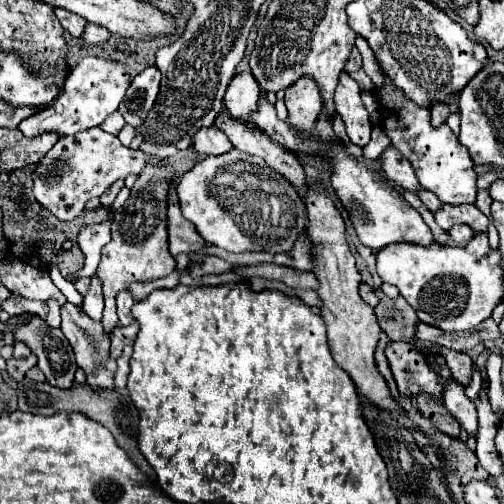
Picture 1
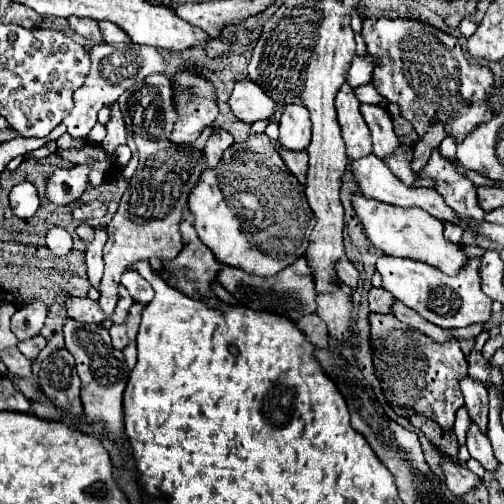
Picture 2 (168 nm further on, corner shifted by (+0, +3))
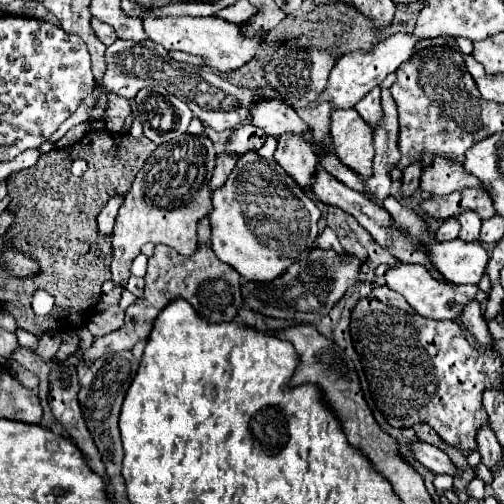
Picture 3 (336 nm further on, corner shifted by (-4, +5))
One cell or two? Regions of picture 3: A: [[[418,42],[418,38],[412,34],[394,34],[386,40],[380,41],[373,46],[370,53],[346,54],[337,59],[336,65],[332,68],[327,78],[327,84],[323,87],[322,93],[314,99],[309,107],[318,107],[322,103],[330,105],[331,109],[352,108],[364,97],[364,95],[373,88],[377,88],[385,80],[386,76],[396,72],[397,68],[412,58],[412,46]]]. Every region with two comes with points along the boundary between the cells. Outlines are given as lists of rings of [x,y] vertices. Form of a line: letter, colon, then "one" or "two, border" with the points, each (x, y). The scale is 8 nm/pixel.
A: one

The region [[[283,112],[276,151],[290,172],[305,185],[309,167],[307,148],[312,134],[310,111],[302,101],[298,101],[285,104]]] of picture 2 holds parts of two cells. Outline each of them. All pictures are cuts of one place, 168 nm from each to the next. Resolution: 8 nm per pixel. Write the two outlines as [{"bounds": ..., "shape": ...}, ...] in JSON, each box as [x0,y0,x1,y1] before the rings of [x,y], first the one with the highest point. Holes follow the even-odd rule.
[{"bounds":[277,101,312,150],"shape":[[[302,101],[288,103],[283,106],[283,114],[279,120],[279,137],[277,143],[288,150],[307,150],[312,134],[310,111]]]},{"bounds":[276,143,309,185],"shape":[[[276,143],[276,151],[278,155],[280,155],[280,158],[282,158],[284,164],[286,164],[286,167],[289,168],[290,172],[296,176],[302,185],[305,185],[309,167],[307,150],[288,150],[288,148],[282,146],[282,144]]]}]

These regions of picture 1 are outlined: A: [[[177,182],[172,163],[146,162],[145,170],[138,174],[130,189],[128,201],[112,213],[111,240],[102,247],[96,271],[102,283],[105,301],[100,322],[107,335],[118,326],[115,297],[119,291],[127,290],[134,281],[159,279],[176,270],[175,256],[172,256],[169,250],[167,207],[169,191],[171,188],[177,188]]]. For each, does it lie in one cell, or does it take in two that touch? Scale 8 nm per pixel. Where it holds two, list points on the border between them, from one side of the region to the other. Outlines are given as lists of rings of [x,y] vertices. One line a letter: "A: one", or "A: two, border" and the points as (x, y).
A: one

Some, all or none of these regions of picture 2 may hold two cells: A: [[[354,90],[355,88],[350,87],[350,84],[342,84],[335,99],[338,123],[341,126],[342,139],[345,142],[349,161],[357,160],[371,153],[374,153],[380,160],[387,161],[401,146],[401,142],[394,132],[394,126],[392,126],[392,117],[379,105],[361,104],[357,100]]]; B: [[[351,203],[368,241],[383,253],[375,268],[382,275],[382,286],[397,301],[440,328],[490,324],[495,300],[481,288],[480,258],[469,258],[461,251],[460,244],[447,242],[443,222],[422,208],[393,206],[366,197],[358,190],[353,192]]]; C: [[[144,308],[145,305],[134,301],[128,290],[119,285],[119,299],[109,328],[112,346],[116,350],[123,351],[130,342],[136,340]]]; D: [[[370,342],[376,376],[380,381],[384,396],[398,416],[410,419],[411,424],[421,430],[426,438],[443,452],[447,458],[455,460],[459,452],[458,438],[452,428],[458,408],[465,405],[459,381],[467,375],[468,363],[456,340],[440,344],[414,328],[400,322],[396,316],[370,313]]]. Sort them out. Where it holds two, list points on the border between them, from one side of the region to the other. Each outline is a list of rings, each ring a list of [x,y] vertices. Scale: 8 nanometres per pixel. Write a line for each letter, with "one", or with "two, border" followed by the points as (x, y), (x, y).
A: two, border (361, 104), (359, 112), (369, 129), (372, 152)
B: two, border (383, 254), (412, 257), (435, 265), (449, 274), (456, 272), (469, 259)
C: two, border (134, 301), (127, 311), (125, 319), (122, 322), (113, 323)
D: two, border (408, 417), (412, 413), (418, 412), (430, 417), (442, 428), (451, 430)

